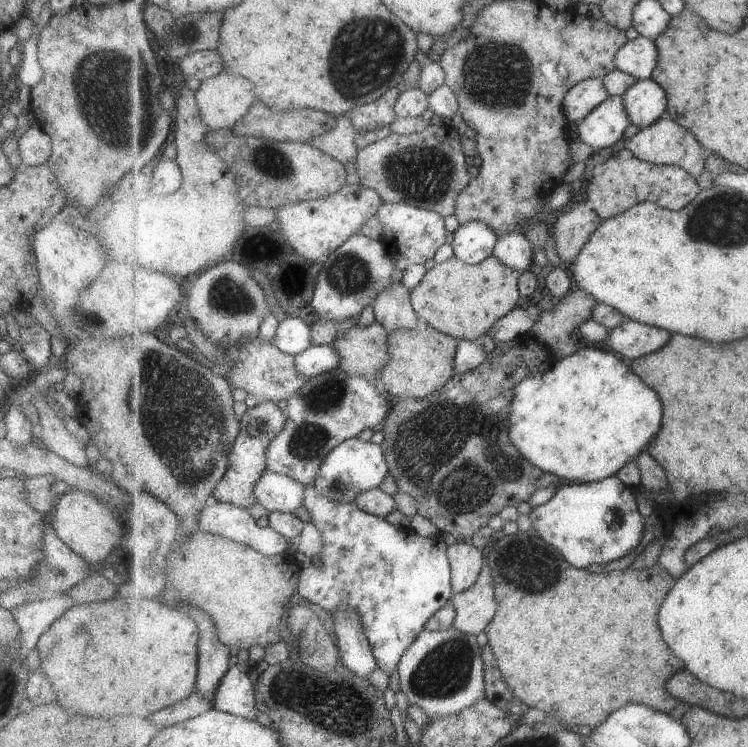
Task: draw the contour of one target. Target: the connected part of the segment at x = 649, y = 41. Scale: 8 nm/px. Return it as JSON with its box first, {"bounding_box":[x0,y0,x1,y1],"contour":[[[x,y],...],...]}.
{"bounding_box":[616,35,659,80],"contour":[[[639,35],[619,49],[616,64],[619,70],[638,80],[651,79],[659,64],[659,46],[655,44],[655,39]]]}

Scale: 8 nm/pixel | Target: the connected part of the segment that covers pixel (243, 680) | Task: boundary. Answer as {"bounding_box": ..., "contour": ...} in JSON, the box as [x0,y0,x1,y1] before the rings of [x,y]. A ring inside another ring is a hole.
{"bounding_box":[214,665,257,720],"contour":[[[235,665],[223,676],[217,694],[214,708],[237,716],[245,716],[257,720],[257,700],[255,700],[255,684],[247,676],[243,665]]]}

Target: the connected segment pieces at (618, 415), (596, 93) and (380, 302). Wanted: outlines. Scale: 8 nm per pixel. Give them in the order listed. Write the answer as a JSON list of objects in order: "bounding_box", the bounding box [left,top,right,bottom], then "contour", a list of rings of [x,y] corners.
[{"bounding_box":[509,347,663,483],"contour":[[[583,347],[571,356],[557,359],[557,362],[547,372],[529,376],[515,388],[515,398],[511,404],[511,414],[509,414],[509,428],[513,444],[519,448],[519,452],[523,452],[523,456],[527,460],[531,460],[531,464],[535,464],[547,473],[559,476],[567,483],[594,483],[616,475],[621,468],[625,468],[627,464],[634,461],[643,452],[643,448],[653,440],[653,436],[657,436],[657,432],[661,428],[661,418],[663,418],[663,406],[661,406],[657,392],[653,388],[649,388],[643,382],[642,377],[633,372],[631,366],[624,365],[623,360],[617,358],[613,351]]]},{"bounding_box":[563,78,609,122],"contour":[[[604,78],[583,80],[567,92],[563,112],[569,121],[581,122],[609,97]]]},{"bounding_box":[372,280,419,334],"contour":[[[401,280],[391,284],[391,288],[387,288],[385,292],[381,292],[381,296],[374,302],[372,308],[375,320],[382,324],[390,334],[401,329],[411,330],[419,326],[418,312],[412,304],[412,290],[403,286]]]}]

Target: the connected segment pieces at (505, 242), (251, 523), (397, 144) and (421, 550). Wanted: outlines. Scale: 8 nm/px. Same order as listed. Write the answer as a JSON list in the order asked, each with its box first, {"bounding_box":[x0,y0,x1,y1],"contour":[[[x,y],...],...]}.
[{"bounding_box":[494,232,534,273],"contour":[[[509,232],[507,236],[499,238],[494,248],[494,255],[497,260],[520,273],[529,270],[534,263],[533,246],[520,232]]]},{"bounding_box":[199,503,291,556],"contour":[[[231,503],[203,506],[199,529],[251,545],[263,554],[273,556],[289,551],[291,540],[269,527],[260,527],[246,508]]]},{"bounding_box":[356,125,471,217],"contour":[[[429,125],[423,132],[409,135],[392,133],[387,138],[379,139],[364,149],[359,150],[356,160],[356,174],[359,184],[368,189],[375,189],[384,202],[405,203],[419,208],[437,211],[444,217],[456,214],[458,196],[467,188],[471,176],[467,167],[465,152],[461,150],[461,134],[453,127]]]},{"bounding_box":[297,485,455,676],"contour":[[[307,485],[306,488],[303,506],[310,513],[312,523],[323,532],[322,549],[319,552],[322,563],[321,566],[313,564],[302,569],[297,593],[308,603],[316,604],[331,614],[343,604],[359,612],[379,668],[393,676],[398,672],[403,654],[419,638],[427,621],[455,596],[448,554],[450,546],[440,533],[429,538],[423,537],[412,527],[401,528],[386,518],[365,512],[356,502],[337,502],[313,485]]]}]

